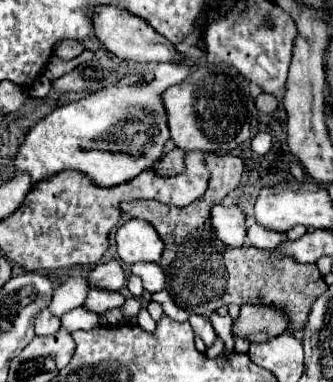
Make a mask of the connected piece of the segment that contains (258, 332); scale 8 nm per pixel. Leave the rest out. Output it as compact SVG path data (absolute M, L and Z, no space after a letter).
M243 305L239 319L233 321L234 337L249 341L267 341L269 337L281 335L287 331L289 319L283 309L273 309L265 305Z

